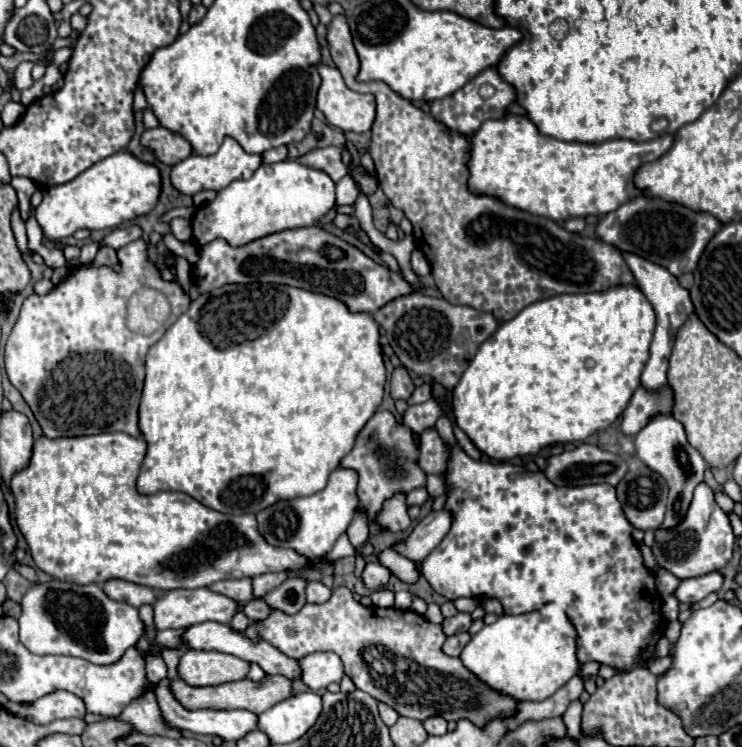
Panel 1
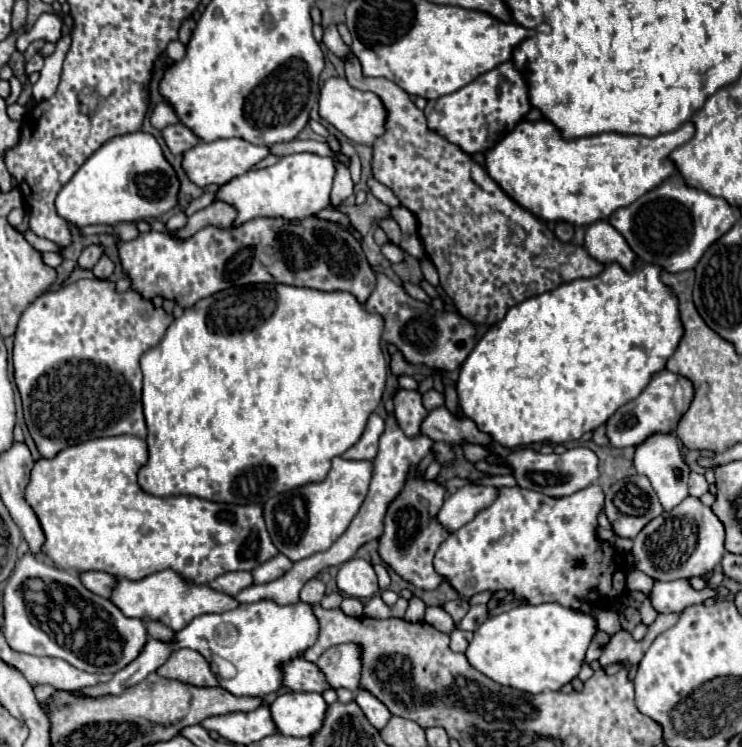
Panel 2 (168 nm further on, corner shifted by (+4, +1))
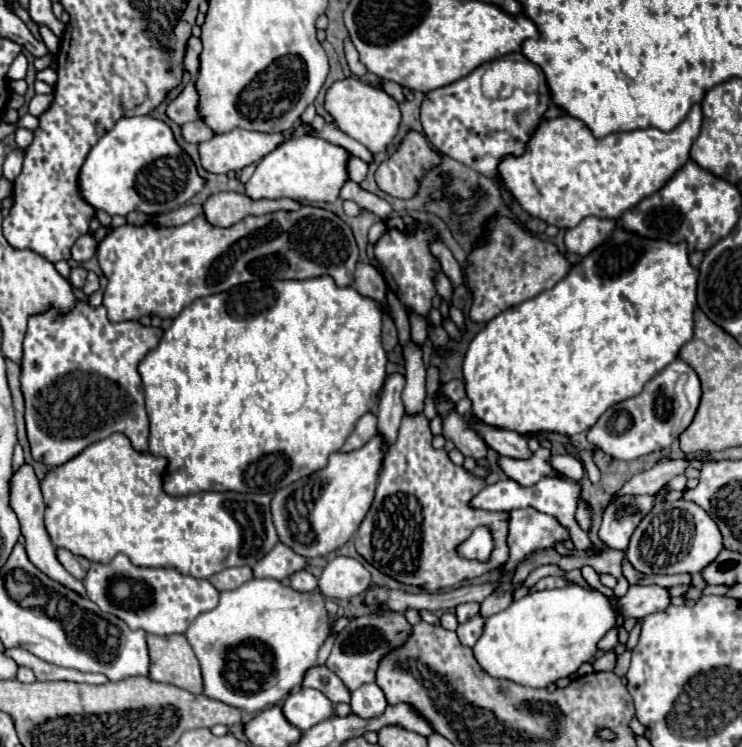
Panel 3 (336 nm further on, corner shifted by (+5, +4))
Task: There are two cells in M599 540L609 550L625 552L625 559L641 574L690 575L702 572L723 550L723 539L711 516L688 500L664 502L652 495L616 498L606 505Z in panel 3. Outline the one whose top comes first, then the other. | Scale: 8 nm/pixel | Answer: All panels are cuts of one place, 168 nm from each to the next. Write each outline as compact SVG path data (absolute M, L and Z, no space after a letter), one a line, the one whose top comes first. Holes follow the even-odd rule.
M638 495L616 498L603 512L599 540L609 550L627 551L628 544L642 518L651 511L655 496Z
M655 499L651 511L633 531L624 554L632 568L641 574L693 575L702 572L703 567L711 564L723 548L723 539L717 523L695 502L682 499L664 502Z

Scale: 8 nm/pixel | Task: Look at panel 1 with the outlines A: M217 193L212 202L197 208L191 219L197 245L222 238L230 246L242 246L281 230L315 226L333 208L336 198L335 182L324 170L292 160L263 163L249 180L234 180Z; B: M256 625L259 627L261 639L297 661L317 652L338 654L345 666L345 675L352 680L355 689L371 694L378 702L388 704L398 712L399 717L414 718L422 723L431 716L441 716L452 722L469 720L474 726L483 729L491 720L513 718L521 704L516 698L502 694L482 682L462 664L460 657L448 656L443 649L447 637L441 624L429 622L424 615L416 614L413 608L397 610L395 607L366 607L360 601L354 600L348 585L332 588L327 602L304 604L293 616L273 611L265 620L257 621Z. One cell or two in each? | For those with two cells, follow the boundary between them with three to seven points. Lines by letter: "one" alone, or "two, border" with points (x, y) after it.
A: one
B: one

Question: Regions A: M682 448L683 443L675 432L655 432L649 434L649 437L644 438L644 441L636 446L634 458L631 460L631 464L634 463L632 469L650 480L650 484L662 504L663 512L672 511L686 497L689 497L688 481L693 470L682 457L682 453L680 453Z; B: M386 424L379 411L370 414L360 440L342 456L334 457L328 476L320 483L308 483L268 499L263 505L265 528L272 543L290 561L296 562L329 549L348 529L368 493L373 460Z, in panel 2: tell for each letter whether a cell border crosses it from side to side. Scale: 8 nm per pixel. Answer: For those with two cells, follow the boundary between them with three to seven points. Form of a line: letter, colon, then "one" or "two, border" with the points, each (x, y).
A: one
B: two, border (340, 456), (346, 459), (372, 461)

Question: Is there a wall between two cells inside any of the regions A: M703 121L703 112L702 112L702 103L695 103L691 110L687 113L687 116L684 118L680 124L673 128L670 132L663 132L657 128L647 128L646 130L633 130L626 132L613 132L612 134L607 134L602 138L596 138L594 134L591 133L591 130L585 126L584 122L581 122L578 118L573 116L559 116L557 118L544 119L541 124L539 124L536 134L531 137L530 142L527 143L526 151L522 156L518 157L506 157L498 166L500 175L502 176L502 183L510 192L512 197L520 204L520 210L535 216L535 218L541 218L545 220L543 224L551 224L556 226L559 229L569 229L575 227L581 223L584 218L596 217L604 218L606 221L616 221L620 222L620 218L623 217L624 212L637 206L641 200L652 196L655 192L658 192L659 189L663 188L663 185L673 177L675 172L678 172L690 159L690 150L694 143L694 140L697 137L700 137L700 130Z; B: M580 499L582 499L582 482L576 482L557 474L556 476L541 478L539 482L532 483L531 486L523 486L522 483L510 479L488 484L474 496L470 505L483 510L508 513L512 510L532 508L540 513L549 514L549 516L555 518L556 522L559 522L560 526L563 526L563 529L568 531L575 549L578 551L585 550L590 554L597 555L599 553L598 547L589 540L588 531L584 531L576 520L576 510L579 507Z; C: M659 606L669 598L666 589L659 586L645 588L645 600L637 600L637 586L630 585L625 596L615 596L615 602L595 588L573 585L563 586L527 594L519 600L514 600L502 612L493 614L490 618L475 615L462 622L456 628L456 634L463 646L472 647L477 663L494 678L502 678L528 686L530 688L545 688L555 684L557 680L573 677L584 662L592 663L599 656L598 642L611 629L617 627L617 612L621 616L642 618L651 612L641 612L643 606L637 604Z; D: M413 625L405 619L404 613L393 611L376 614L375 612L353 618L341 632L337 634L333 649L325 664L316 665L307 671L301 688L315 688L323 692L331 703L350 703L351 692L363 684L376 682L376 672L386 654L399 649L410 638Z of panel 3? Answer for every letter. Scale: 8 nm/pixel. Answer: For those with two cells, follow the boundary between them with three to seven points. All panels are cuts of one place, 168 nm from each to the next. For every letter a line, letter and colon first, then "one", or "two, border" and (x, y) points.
A: one
B: one
C: two, border (486, 619), (482, 633), (471, 646)
D: two, border (323, 665), (330, 669), (350, 692)

